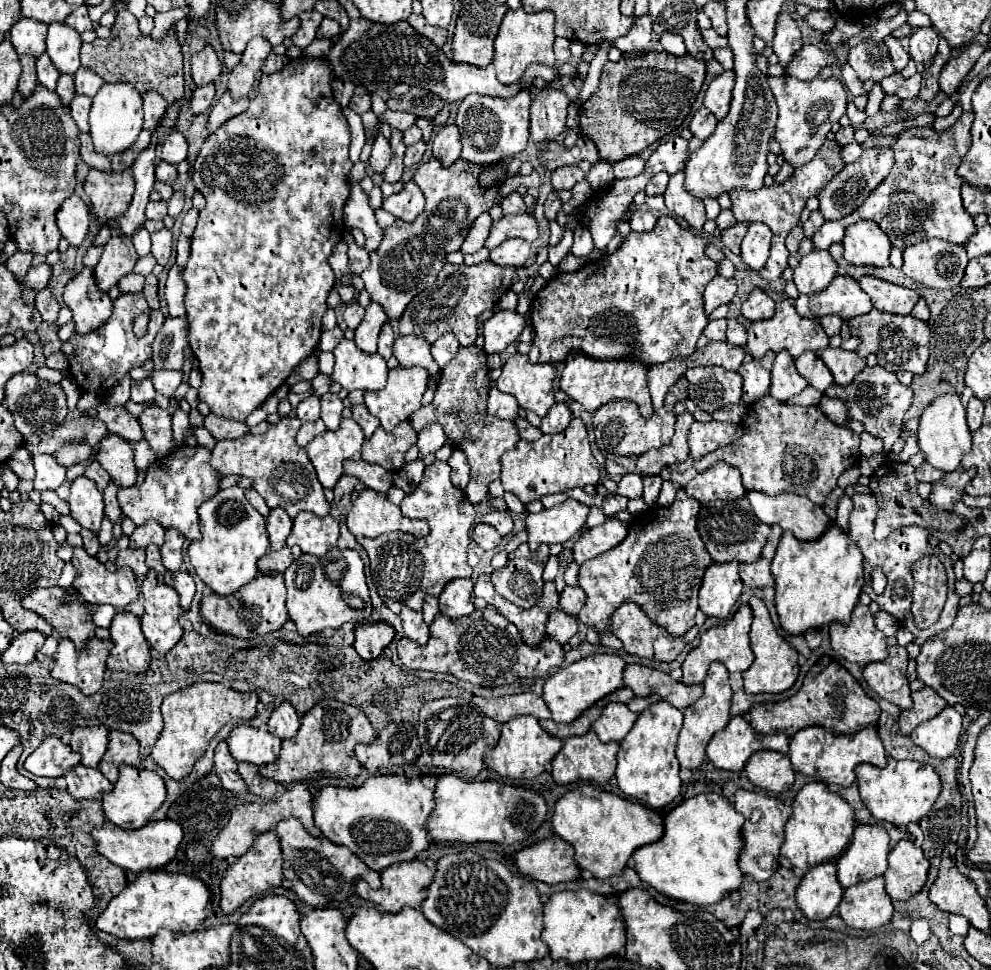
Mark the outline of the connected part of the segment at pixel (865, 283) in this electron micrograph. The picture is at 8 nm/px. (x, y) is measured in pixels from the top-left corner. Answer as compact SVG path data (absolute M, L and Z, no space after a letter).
M863 276L859 286L871 296L871 302L881 312L891 314L911 314L913 306L917 304L919 296L911 288L903 288L891 282L885 282L875 276Z

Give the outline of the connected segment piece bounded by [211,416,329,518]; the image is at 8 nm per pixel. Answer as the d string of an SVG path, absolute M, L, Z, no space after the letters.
M285 416L279 424L271 424L265 434L245 436L237 440L221 440L213 448L211 464L223 476L239 474L253 480L253 488L265 498L269 508L285 508L289 516L297 516L301 510L311 510L317 516L329 514L329 504L323 496L323 486L317 480L315 468L303 448L295 444L295 434L299 430L299 418Z

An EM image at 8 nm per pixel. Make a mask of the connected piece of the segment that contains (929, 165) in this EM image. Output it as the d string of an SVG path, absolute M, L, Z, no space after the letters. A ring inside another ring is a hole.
M963 112L961 118L947 130L937 132L933 126L907 128L899 134L899 140L893 144L895 164L891 174L871 192L871 196L843 220L825 222L821 230L813 236L815 248L829 248L835 242L843 240L843 232L847 226L859 220L875 220L883 232L889 236L891 244L897 248L907 248L923 238L943 238L955 244L965 244L969 236L975 232L973 216L963 208L961 202L961 184L963 178L957 176L957 168L967 154L971 144L969 128L973 122L973 112ZM909 160L913 160L913 168L909 168Z

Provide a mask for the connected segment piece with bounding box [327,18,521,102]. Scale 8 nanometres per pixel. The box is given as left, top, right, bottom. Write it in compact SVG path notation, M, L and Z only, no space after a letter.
M355 18L343 36L335 42L327 58L331 60L337 78L363 86L369 92L391 90L395 84L405 82L409 86L427 88L441 96L445 102L455 102L469 94L509 98L521 90L521 80L509 86L499 84L491 64L487 68L475 68L473 64L451 62L441 48L435 48L431 40L419 36L419 32L415 32L415 28L411 28L411 24L405 20L399 24L375 24L365 18Z

